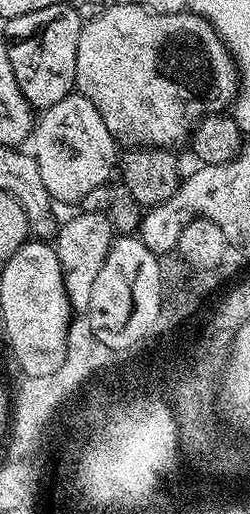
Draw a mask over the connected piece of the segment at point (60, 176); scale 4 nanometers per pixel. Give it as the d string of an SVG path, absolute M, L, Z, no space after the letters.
M80 93L69 95L63 101L44 108L36 120L31 136L31 154L39 161L39 173L47 193L54 201L80 204L91 189L109 183L119 163L119 144L107 133L99 109Z

